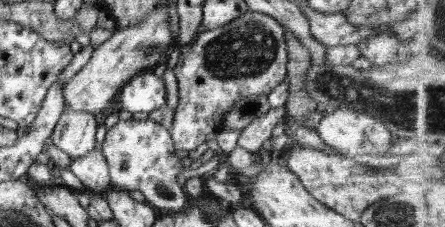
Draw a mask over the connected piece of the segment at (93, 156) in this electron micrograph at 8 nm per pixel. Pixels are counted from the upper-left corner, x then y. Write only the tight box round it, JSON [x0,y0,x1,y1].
[70,150,112,195]

